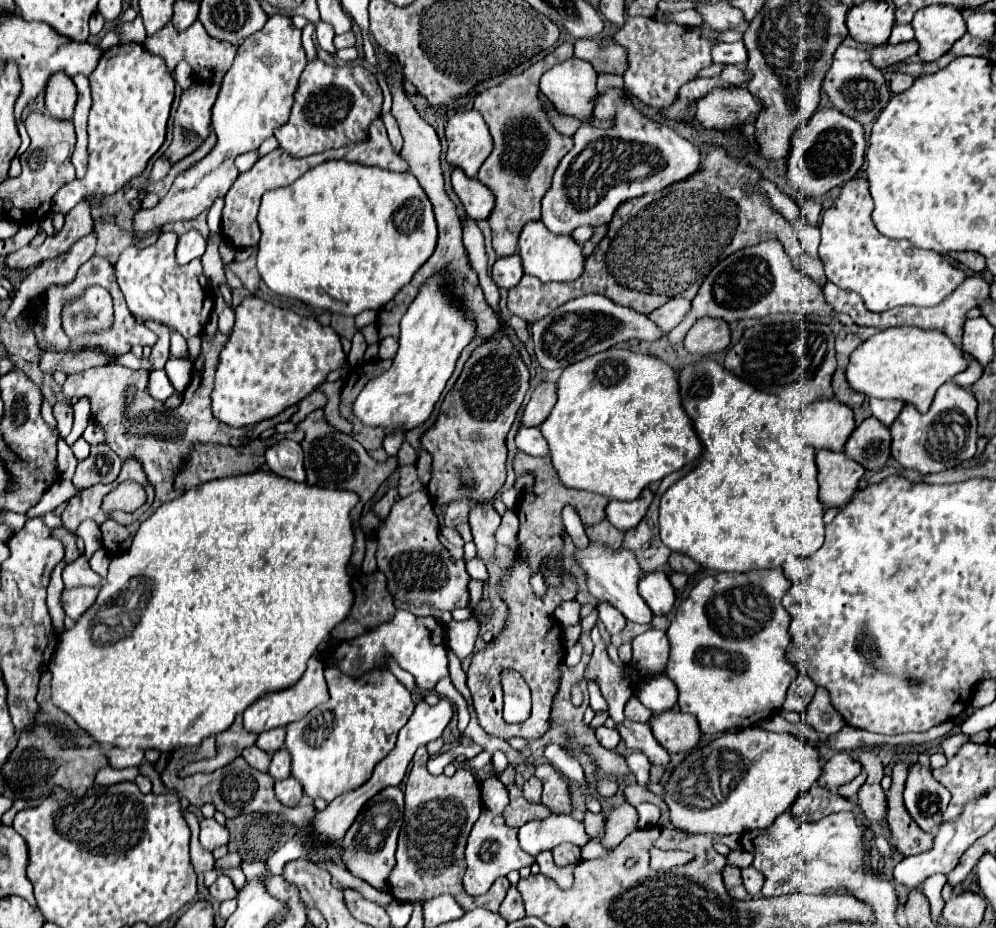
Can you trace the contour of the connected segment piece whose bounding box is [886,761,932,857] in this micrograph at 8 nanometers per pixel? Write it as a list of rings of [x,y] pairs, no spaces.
[[[898,761],[892,769],[892,787],[886,791],[886,821],[890,827],[890,843],[902,857],[924,853],[932,847],[932,833],[922,831],[904,809],[902,793],[904,793],[904,781],[908,775],[908,765],[904,761]]]

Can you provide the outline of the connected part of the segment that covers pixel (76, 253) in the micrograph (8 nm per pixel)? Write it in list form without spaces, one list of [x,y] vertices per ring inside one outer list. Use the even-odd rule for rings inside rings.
[[[94,233],[86,235],[62,259],[58,257],[58,259],[46,261],[42,267],[34,269],[28,277],[24,277],[16,297],[12,299],[12,305],[6,311],[6,319],[14,319],[20,313],[24,313],[30,297],[44,293],[50,285],[65,285],[72,282],[78,267],[94,255],[94,247],[96,247]]]

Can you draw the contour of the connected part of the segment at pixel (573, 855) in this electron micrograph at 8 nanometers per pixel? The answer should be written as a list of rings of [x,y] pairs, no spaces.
[[[558,845],[556,849],[552,849],[552,855],[558,867],[566,867],[580,859],[580,849],[576,849],[576,845]]]

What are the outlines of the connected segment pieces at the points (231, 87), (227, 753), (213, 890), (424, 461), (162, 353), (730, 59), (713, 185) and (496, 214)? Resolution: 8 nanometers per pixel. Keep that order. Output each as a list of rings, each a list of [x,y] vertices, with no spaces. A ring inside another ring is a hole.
[[[272,15],[264,29],[244,39],[238,47],[232,69],[222,79],[222,87],[212,109],[212,129],[218,137],[214,149],[184,173],[180,173],[166,197],[160,199],[154,209],[140,209],[134,217],[134,229],[146,233],[172,221],[196,219],[202,211],[210,209],[216,197],[224,197],[240,175],[234,159],[240,153],[258,149],[260,143],[274,133],[274,129],[288,121],[290,109],[294,105],[294,93],[298,89],[298,79],[306,63],[302,31],[292,25],[290,17]]]
[[[238,715],[234,725],[226,731],[222,731],[220,735],[216,735],[216,749],[218,749],[218,755],[214,759],[206,759],[202,761],[200,765],[186,765],[178,775],[180,777],[188,777],[188,775],[194,775],[198,771],[214,771],[218,767],[224,767],[228,763],[232,763],[244,747],[252,747],[256,743],[256,733],[250,733],[242,727],[242,717]]]
[[[218,875],[218,879],[216,879],[214,885],[210,887],[210,895],[212,895],[218,903],[222,903],[222,901],[234,899],[234,897],[238,895],[238,891],[236,891],[236,887],[232,885],[230,877],[226,877],[226,875]]]
[[[422,451],[416,467],[418,467],[418,477],[420,477],[420,481],[426,485],[426,483],[430,481],[430,471],[432,471],[432,461],[430,461],[430,455],[428,455],[426,451]]]
[[[140,321],[144,323],[150,331],[154,331],[158,335],[156,345],[152,347],[152,355],[150,361],[154,365],[154,369],[164,369],[166,361],[168,361],[168,349],[170,349],[170,329],[164,323],[156,323],[156,321]]]
[[[742,41],[736,43],[718,43],[716,47],[712,47],[712,61],[720,63],[720,65],[728,65],[728,63],[746,63],[746,47]]]
[[[702,147],[702,153],[704,153],[702,173],[698,173],[696,177],[690,177],[688,181],[680,185],[672,185],[672,189],[664,189],[664,193],[648,193],[632,201],[626,201],[616,211],[616,217],[610,223],[608,235],[594,249],[594,253],[586,259],[582,277],[578,277],[572,283],[568,281],[568,283],[542,285],[540,281],[536,281],[536,277],[524,275],[520,283],[510,289],[508,309],[514,315],[522,317],[524,321],[534,323],[538,321],[538,317],[548,315],[552,309],[560,307],[562,303],[570,299],[576,299],[588,293],[598,293],[598,295],[612,299],[618,305],[636,309],[640,313],[650,313],[652,309],[664,305],[668,299],[674,299],[674,297],[694,299],[698,287],[702,285],[704,277],[712,271],[712,267],[716,267],[718,261],[722,261],[724,257],[748,245],[756,245],[766,239],[778,239],[784,245],[788,257],[792,259],[792,243],[800,243],[792,225],[778,213],[772,213],[764,197],[756,193],[754,197],[746,197],[746,193],[742,191],[744,181],[752,181],[752,177],[760,177],[760,173],[748,167],[744,161],[736,161],[728,157],[728,153],[722,147],[710,147],[710,149]]]
[[[562,43],[552,53],[530,65],[524,73],[512,75],[502,83],[480,91],[474,99],[474,109],[482,113],[494,139],[494,151],[478,171],[478,179],[496,195],[496,207],[488,223],[492,229],[492,247],[498,257],[514,255],[522,227],[540,219],[540,201],[548,191],[548,185],[552,185],[552,173],[574,145],[572,137],[560,135],[550,125],[538,101],[538,79],[542,73],[572,55],[574,45]]]

